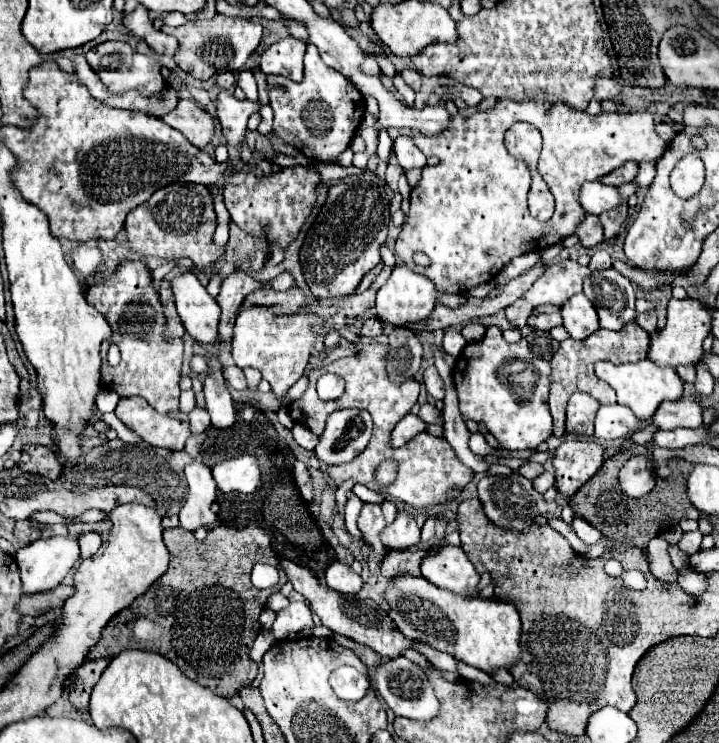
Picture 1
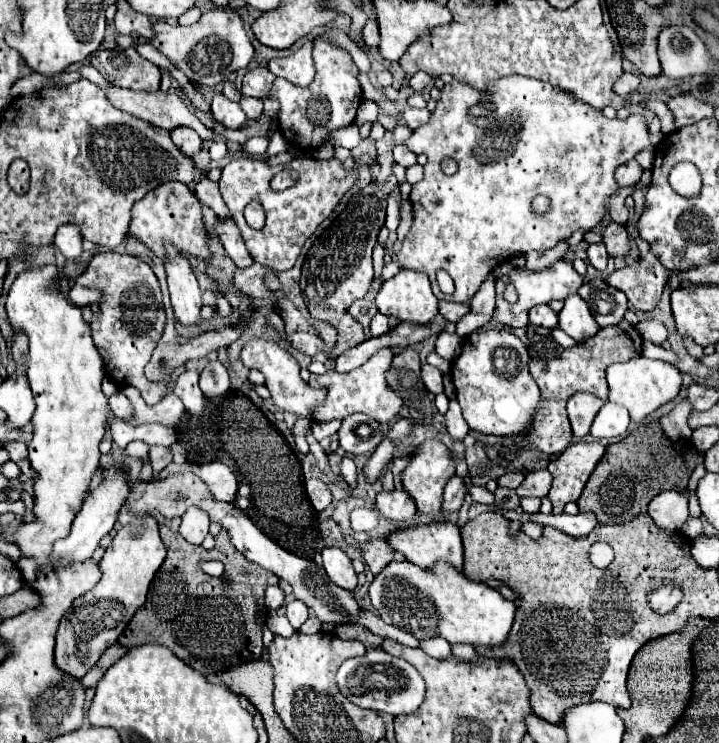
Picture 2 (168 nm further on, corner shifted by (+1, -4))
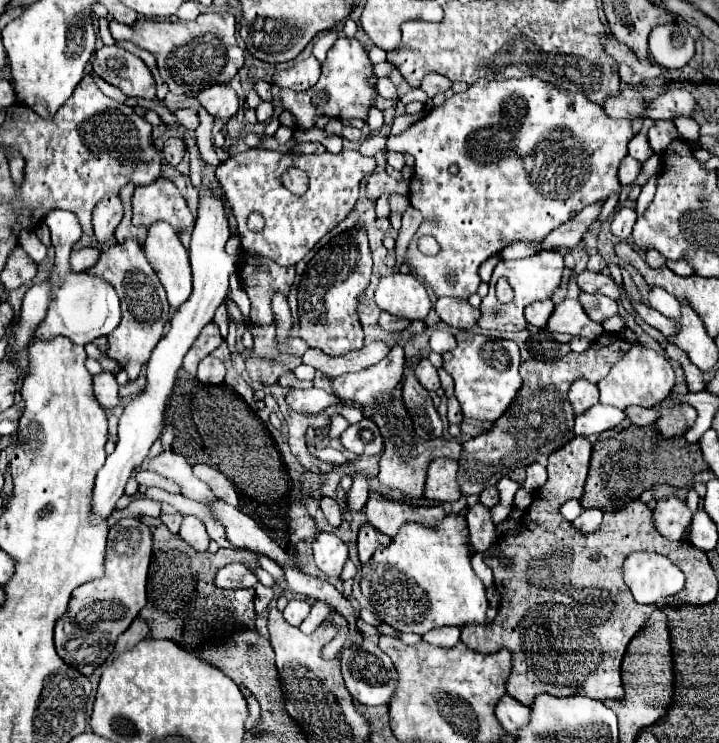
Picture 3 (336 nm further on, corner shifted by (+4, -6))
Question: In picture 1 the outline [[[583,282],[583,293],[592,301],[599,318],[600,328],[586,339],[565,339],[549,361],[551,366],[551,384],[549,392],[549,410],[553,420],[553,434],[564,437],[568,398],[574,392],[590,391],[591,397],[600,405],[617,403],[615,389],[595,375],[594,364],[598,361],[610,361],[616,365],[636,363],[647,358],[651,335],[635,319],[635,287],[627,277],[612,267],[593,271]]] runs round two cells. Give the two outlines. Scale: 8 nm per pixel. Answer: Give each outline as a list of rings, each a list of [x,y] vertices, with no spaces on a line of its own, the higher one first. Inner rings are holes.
[[[612,267],[591,274],[583,282],[583,293],[596,308],[600,328],[620,331],[635,321],[636,286]]]
[[[636,321],[626,324],[620,331],[599,328],[586,339],[565,339],[560,342],[559,348],[549,361],[551,366],[551,384],[549,392],[549,410],[553,420],[553,434],[564,437],[566,411],[568,398],[574,392],[590,391],[591,397],[600,405],[617,403],[615,389],[595,375],[594,364],[598,361],[610,361],[616,365],[623,363],[636,363],[647,358],[651,335],[647,333]]]

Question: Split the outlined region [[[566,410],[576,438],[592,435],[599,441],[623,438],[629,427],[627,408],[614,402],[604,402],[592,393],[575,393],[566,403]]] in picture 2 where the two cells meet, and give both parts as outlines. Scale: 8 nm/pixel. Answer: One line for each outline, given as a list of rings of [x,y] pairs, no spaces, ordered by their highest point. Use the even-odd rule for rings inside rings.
[[[575,393],[566,403],[566,410],[572,429],[572,436],[587,437],[595,416],[603,407],[604,401],[592,393]]]
[[[604,402],[591,425],[590,435],[603,442],[612,437],[623,438],[630,422],[626,407],[614,402]]]

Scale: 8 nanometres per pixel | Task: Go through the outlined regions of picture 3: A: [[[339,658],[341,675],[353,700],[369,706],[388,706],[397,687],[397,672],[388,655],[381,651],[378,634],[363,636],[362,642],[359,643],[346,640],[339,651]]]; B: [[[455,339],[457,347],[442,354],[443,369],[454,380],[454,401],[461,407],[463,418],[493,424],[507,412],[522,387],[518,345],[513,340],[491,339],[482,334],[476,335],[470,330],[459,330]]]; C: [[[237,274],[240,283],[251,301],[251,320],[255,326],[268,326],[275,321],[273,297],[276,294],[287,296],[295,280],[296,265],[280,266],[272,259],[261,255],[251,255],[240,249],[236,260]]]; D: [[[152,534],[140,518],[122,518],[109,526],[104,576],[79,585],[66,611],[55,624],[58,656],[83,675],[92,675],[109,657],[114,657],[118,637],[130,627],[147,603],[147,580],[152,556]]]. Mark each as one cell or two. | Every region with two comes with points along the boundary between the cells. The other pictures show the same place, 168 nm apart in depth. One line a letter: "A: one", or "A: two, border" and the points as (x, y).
A: one
B: one
C: one
D: one

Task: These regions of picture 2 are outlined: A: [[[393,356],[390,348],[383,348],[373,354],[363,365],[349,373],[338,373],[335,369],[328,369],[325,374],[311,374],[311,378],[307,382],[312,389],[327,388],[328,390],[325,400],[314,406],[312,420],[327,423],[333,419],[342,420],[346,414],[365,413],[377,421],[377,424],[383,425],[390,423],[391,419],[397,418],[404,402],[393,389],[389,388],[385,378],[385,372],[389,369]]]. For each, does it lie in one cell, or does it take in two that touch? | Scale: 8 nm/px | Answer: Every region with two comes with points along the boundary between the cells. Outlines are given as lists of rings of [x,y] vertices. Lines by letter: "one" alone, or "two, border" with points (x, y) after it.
A: one

